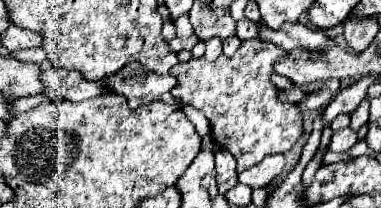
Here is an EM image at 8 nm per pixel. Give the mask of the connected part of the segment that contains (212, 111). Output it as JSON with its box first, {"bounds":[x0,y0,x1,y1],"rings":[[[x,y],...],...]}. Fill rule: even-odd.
{"bounds":[171,39,303,173],"rings":[[[249,39],[239,45],[233,57],[221,55],[217,61],[207,61],[203,57],[191,57],[187,63],[177,63],[171,67],[171,73],[177,77],[177,85],[171,89],[171,95],[185,107],[191,105],[199,109],[211,125],[211,135],[213,141],[221,147],[227,149],[235,155],[237,159],[237,171],[243,173],[245,169],[251,169],[253,165],[261,163],[267,155],[273,153],[285,153],[291,149],[291,145],[301,137],[303,133],[303,119],[301,111],[297,105],[281,103],[277,99],[277,87],[271,83],[271,73],[275,61],[283,55],[285,51],[281,47],[275,47],[273,43],[259,41],[259,39]]]}

